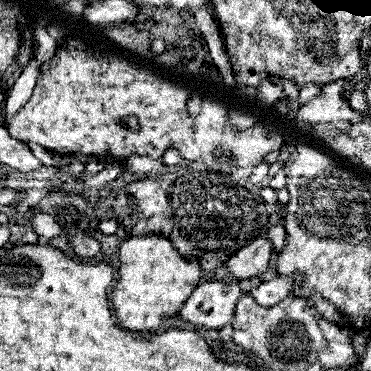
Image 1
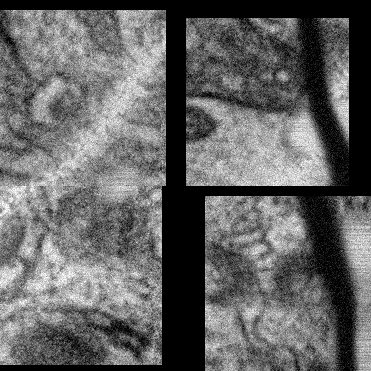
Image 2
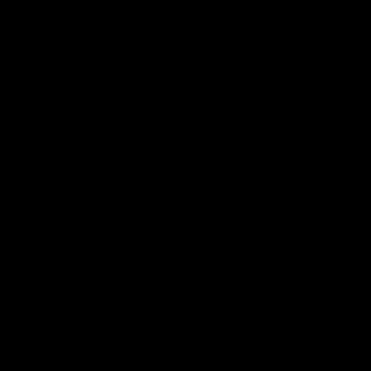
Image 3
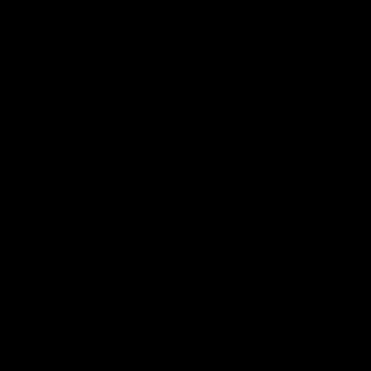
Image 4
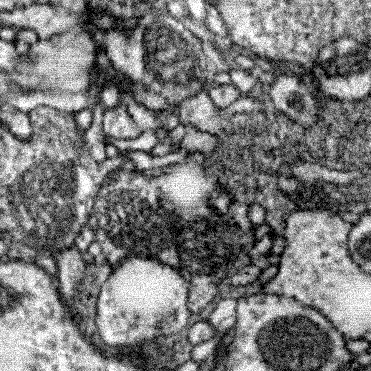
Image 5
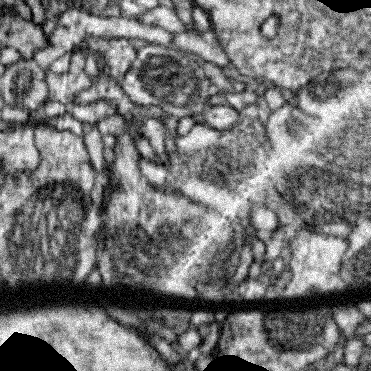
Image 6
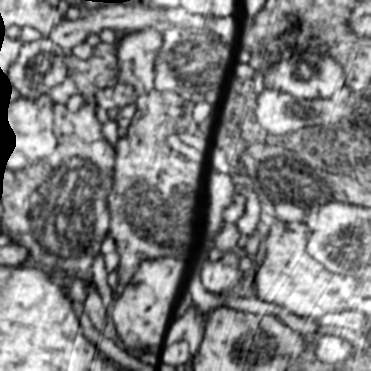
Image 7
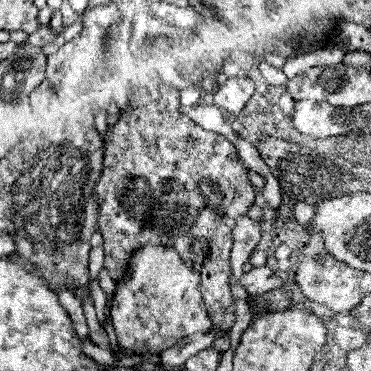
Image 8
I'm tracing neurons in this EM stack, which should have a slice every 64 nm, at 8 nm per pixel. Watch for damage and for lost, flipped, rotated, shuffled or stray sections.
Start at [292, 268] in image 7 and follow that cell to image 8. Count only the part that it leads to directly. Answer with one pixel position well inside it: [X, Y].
[331, 283]

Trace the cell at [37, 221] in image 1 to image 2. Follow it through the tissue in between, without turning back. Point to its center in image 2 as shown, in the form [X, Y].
[232, 83]

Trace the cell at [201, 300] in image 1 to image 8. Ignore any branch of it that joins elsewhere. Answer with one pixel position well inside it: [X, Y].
[203, 364]

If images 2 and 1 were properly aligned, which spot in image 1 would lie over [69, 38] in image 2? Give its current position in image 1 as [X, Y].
[285, 51]

